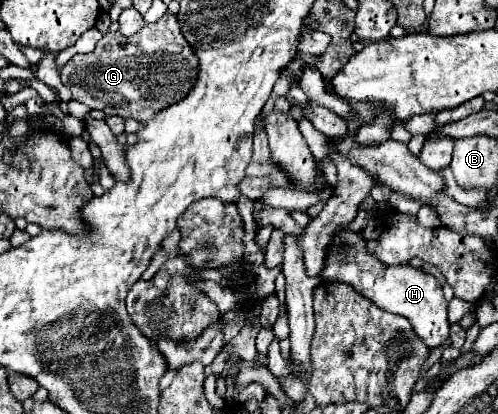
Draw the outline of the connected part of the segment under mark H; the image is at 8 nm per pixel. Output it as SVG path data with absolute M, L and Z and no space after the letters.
M348 228L340 230L334 236L332 248L328 250L328 262L324 272L320 274L324 280L334 280L334 282L344 282L356 288L362 296L372 300L378 308L390 312L390 314L400 314L410 320L414 334L424 340L424 344L432 350L442 346L448 340L450 334L450 322L446 316L448 302L442 294L442 286L438 280L420 268L412 268L408 264L404 266L392 266L384 268L368 250L366 250L366 240L350 232Z

